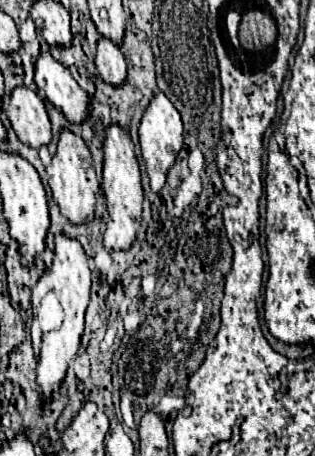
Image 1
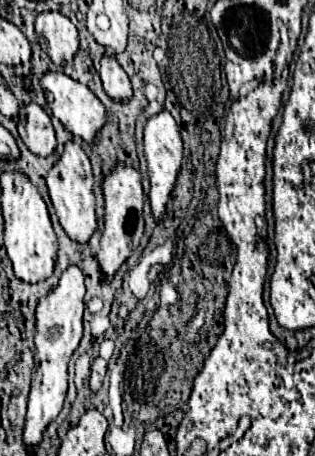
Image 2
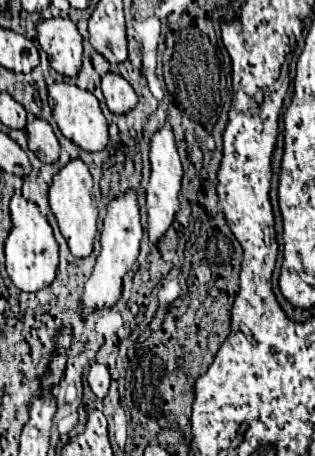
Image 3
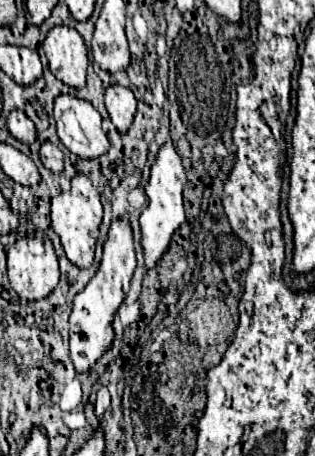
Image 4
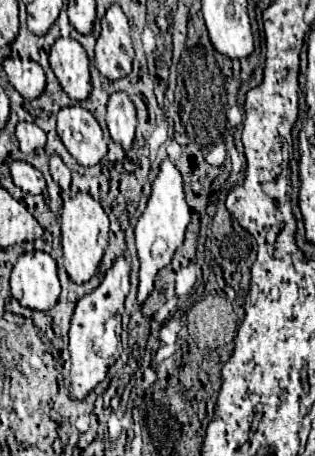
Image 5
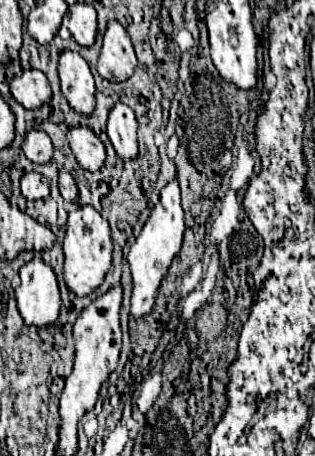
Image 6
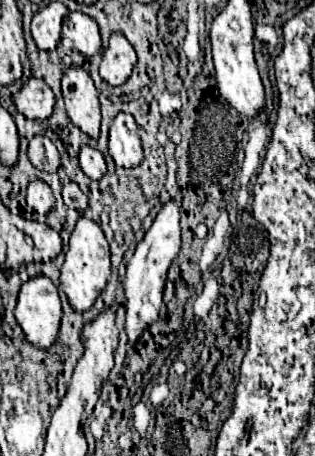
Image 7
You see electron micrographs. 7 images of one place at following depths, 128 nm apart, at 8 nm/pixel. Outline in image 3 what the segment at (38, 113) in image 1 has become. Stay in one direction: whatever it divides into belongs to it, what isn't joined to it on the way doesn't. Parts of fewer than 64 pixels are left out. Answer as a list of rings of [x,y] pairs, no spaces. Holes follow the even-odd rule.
[[[30,118],[28,126],[26,126],[26,134],[28,134],[28,146],[30,150],[46,164],[54,164],[60,156],[60,144],[50,128],[48,122],[40,120],[40,118]]]

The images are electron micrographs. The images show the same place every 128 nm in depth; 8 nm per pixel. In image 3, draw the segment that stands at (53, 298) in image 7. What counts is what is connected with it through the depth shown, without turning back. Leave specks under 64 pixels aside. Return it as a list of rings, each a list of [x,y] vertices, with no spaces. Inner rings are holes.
[[[16,192],[10,200],[10,214],[14,220],[14,228],[6,240],[6,272],[14,286],[18,286],[20,290],[38,292],[56,278],[58,242],[52,234],[48,220],[40,214],[38,206],[24,200],[20,192]]]

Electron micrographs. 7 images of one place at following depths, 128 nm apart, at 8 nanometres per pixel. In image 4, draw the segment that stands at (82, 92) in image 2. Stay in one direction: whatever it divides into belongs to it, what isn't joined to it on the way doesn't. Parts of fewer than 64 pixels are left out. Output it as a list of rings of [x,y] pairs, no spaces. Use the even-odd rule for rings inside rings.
[[[68,94],[58,96],[54,102],[54,118],[58,124],[58,138],[72,154],[76,154],[84,160],[92,160],[92,158],[102,156],[104,152],[108,152],[110,142],[108,142],[106,134],[102,132],[102,118],[88,100],[80,100],[80,98],[68,96]]]

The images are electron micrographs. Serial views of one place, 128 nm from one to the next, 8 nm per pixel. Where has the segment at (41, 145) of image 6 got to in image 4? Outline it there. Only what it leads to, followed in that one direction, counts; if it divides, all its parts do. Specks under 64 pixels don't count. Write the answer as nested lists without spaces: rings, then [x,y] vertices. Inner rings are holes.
[[[20,110],[10,112],[10,116],[8,116],[6,122],[8,122],[10,134],[16,140],[20,140],[24,144],[32,144],[36,140],[36,136],[38,136],[36,134],[36,126],[32,124],[32,120],[28,120],[28,116],[24,112],[20,112]]]

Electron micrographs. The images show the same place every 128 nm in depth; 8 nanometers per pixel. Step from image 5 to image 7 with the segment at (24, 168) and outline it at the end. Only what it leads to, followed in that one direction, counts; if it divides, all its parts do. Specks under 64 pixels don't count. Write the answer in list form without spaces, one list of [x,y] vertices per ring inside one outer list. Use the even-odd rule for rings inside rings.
[[[42,180],[30,182],[28,184],[28,192],[26,192],[26,200],[28,206],[32,210],[36,210],[38,214],[48,214],[54,208],[54,196],[48,184],[44,184]]]

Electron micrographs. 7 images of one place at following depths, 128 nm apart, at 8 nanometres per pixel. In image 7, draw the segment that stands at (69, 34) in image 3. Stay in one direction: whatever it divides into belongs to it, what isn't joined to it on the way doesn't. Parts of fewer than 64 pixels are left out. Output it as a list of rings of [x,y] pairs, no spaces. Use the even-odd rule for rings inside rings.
[[[68,68],[62,78],[62,94],[66,102],[66,112],[74,126],[78,126],[90,138],[100,134],[100,102],[98,90],[90,74],[82,68]]]

